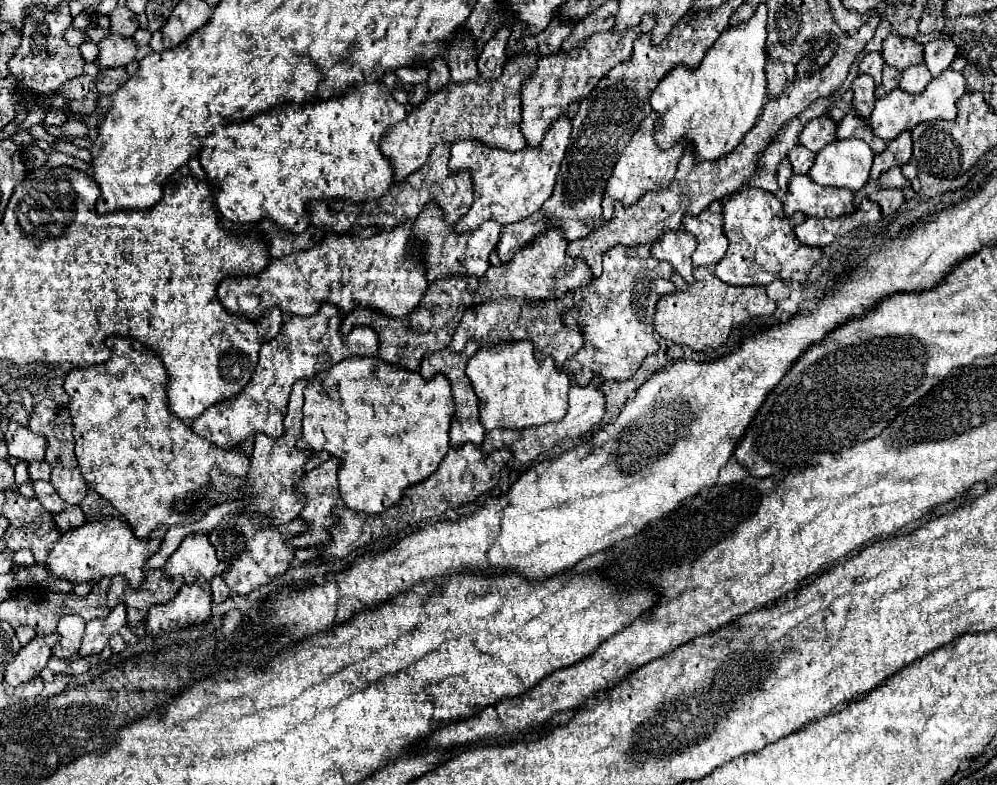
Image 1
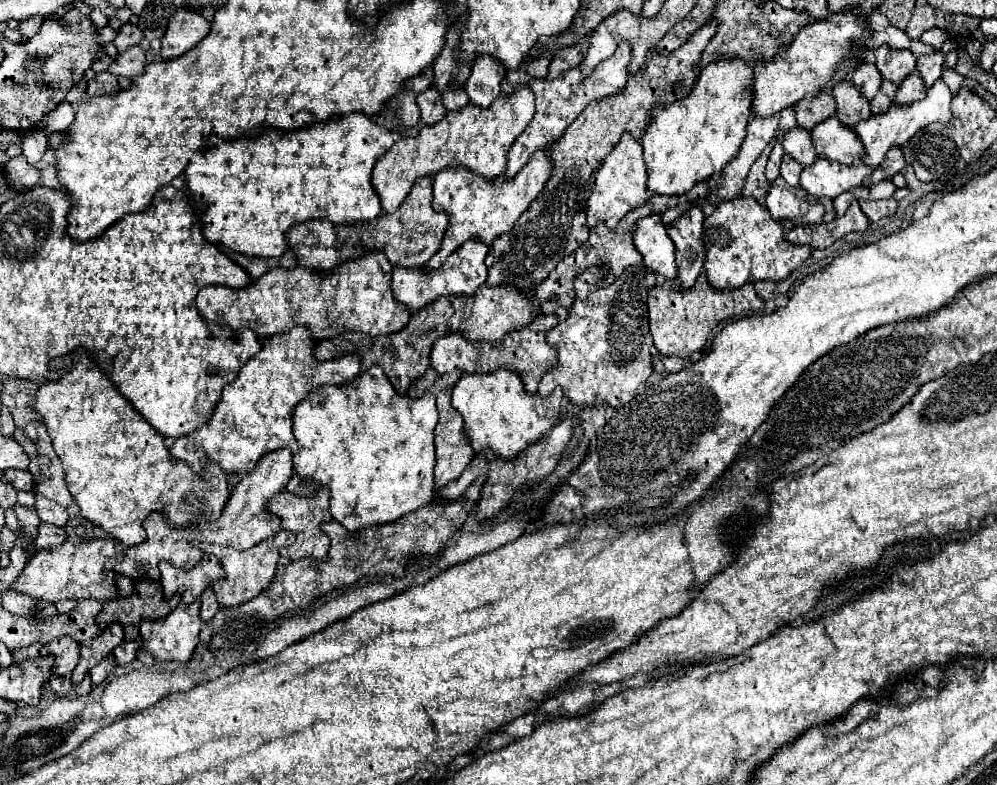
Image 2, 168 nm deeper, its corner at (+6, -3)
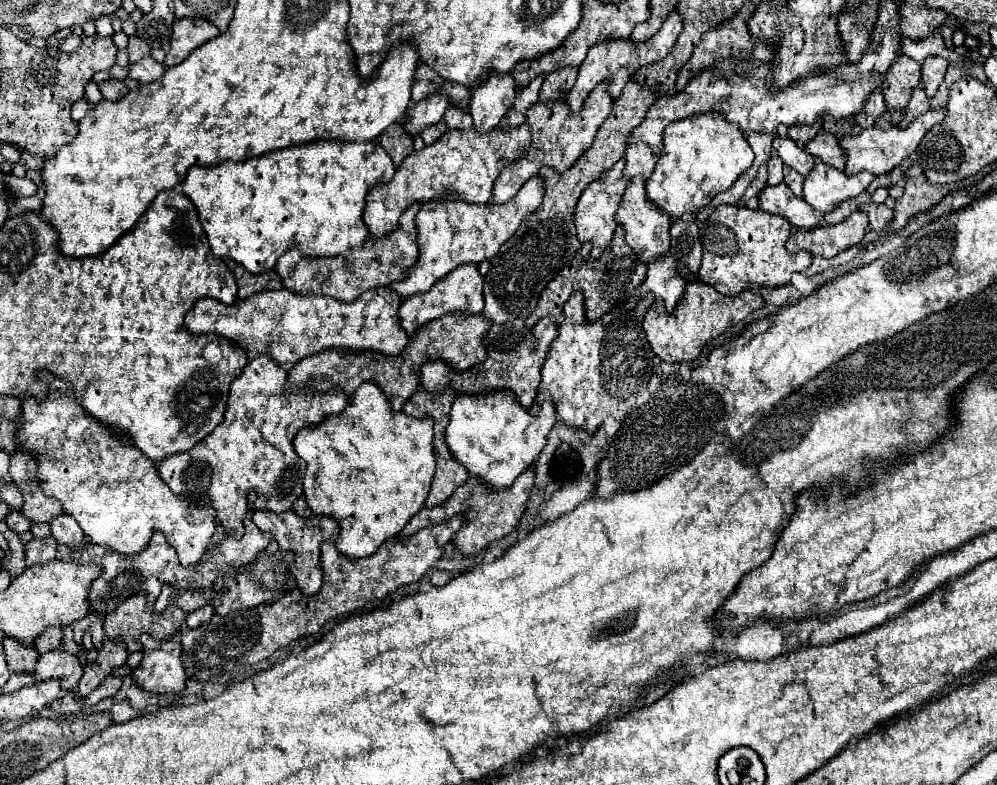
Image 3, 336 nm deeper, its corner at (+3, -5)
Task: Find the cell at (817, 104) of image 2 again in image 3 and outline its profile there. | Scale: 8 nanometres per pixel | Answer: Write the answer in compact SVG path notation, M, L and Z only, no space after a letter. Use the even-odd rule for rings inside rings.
M816 122L816 124L812 124L812 126L790 126L788 128L788 136L792 138L792 140L796 140L796 144L800 144L800 146L804 146L808 140L812 140L818 132L820 132L820 122Z

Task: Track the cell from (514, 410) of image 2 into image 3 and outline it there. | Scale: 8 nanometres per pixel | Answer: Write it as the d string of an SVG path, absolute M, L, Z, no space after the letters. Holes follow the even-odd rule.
M488 392L486 396L456 396L450 410L450 424L446 428L446 444L470 476L476 476L490 490L504 490L514 484L514 480L532 466L556 424L554 404L542 406L538 416L530 416L522 408L512 392Z

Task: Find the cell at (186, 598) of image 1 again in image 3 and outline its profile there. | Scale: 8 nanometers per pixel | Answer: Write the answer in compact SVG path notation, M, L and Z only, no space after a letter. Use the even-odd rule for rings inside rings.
M148 634L140 636L142 662L130 674L138 688L154 694L178 694L186 686L186 674L180 664L180 634L170 640L158 642Z

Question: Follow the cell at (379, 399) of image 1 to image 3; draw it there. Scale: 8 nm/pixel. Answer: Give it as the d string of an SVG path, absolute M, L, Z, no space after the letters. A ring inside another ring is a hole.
M360 384L346 408L332 418L326 418L316 428L304 428L294 438L296 454L306 462L304 498L316 516L328 516L338 522L340 532L336 548L348 558L372 556L386 540L394 538L408 520L424 508L430 482L434 476L434 422L418 420L402 412L394 412L376 384Z

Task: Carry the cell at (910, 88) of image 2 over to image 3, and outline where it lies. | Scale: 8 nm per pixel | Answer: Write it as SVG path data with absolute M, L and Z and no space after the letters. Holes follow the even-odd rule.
M916 88L912 92L912 98L910 98L910 104L906 106L906 112L904 112L904 120L900 122L900 128L906 128L916 116L924 114L926 110L930 108L930 100L926 96L926 92L922 88Z

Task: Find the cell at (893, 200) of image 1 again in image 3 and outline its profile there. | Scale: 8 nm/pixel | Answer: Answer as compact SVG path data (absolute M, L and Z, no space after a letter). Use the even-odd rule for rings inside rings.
M862 204L860 210L864 210L870 218L870 230L882 230L894 216L894 212L890 208L886 208L884 204Z

